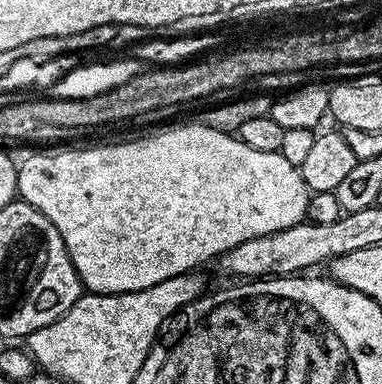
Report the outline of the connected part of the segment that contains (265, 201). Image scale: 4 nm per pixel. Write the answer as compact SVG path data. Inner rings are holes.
M195 124L195 126L170 126L167 130L162 130L159 134L150 134L147 138L134 138L131 142L114 142L111 146L90 146L87 150L62 150L66 148L58 148L55 154L30 154L18 166L18 193L21 201L32 204L32 208L36 208L40 212L44 212L44 216L48 216L48 220L52 220L52 224L56 224L56 228L62 234L64 240L64 248L68 248L68 256L72 256L72 264L76 268L76 272L80 276L83 287L92 294L123 294L124 292L136 292L144 288L152 288L156 284L160 284L160 280L168 280L172 276L180 276L188 274L202 268L205 262L213 263L224 252L228 252L228 248L236 248L236 244L244 244L244 240L256 240L256 236L268 236L280 232L284 228L292 228L297 222L306 218L306 209L310 203L311 191L306 186L305 180L301 176L299 167L288 164L288 160L284 160L281 152L256 152L256 148L248 148L248 144L241 142L233 133L225 130L217 130L211 126Z

